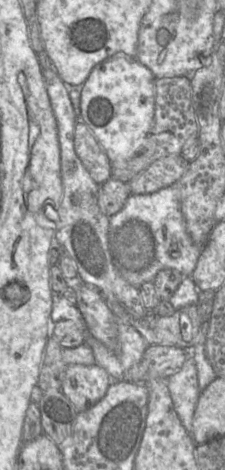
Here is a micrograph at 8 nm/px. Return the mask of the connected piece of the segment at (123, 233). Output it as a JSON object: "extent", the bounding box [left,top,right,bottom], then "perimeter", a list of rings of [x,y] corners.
{"extent":[108,181,204,288],"perimeter":[[[178,181],[153,193],[130,195],[122,209],[110,217],[108,237],[115,267],[127,282],[137,288],[145,282],[154,282],[156,274],[165,268],[177,269],[185,277],[191,277],[204,247],[195,244],[187,232]]]}

